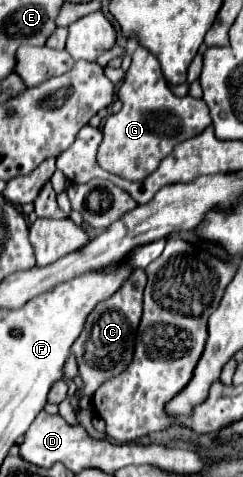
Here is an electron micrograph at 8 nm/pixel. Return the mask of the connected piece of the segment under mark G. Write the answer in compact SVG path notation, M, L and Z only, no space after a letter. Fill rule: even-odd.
M138 46L132 54L130 70L126 72L116 94L122 102L122 110L118 114L110 114L106 120L104 140L98 148L98 164L106 172L124 180L140 182L142 178L148 178L148 174L152 174L158 164L174 150L178 140L200 134L206 126L210 126L208 106L192 96L174 96L166 86L160 62L142 46Z

